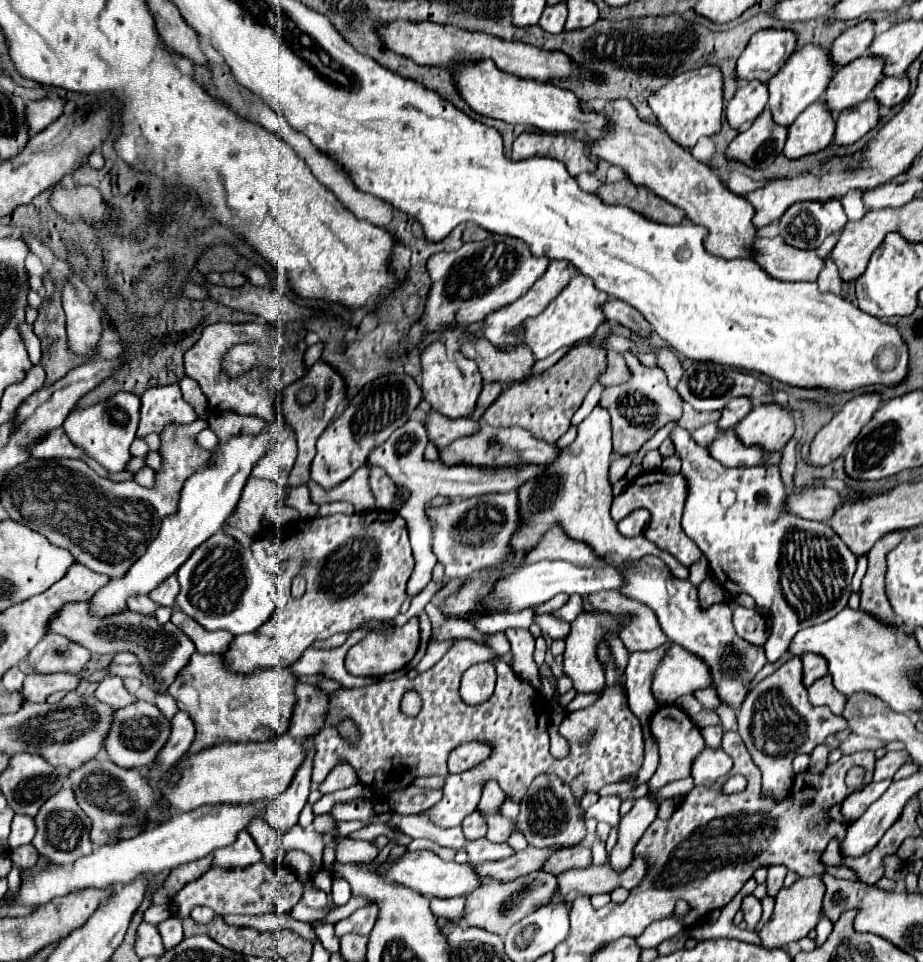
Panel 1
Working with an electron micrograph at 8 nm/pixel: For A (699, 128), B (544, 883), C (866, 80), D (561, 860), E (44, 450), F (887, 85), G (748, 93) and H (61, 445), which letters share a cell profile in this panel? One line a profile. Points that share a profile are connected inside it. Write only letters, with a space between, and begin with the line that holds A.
A
B
C
D
E H
F
G

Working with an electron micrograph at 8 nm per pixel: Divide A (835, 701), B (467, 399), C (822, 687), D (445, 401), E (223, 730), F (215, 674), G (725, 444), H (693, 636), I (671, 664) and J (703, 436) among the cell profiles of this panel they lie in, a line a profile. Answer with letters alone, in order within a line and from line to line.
A C
B D
E F
G
H
I
J

